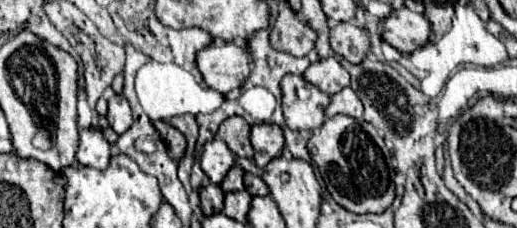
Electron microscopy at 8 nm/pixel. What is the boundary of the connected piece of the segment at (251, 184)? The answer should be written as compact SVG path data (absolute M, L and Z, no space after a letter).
M252 173L244 175L244 185L246 185L246 191L250 191L250 195L268 195L270 193L268 185L258 175L252 175Z

